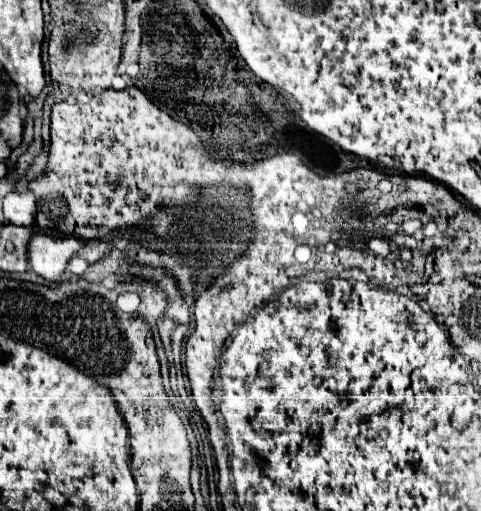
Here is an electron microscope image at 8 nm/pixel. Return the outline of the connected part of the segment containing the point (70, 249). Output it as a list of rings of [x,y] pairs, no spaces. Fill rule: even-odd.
[[[33,234],[29,242],[29,266],[47,282],[61,282],[71,256],[75,256],[79,248],[81,244],[73,236],[59,238]]]

